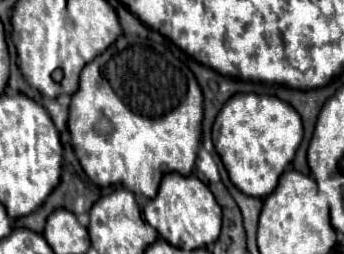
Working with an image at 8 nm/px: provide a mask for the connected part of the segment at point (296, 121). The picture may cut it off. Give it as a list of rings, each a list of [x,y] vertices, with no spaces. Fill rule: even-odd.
[[[236,93],[218,113],[212,127],[212,139],[232,183],[242,193],[264,199],[274,191],[278,177],[294,159],[302,141],[302,119],[292,105],[278,97]]]

